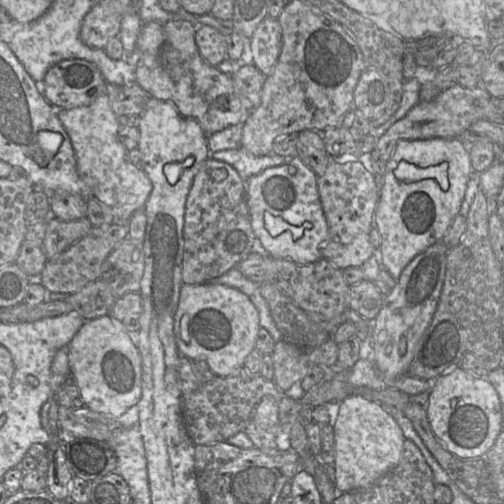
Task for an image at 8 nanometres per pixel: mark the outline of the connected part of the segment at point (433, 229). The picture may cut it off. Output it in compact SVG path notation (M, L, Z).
M460 138L401 139L398 141L381 177L379 201L374 214L374 226L377 227L381 237L379 249L382 266L395 280L416 255L442 240L454 218L459 215L473 172L469 146Z

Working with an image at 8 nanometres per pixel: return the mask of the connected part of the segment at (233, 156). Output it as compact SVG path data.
M243 147L211 152L209 158L225 162L232 166L246 183L252 177L268 168L286 164L291 158L284 156L256 156Z

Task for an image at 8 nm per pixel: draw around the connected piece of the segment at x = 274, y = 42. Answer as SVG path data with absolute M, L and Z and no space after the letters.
M267 16L259 23L250 39L250 48L253 66L265 77L270 76L282 49L282 29L278 19Z

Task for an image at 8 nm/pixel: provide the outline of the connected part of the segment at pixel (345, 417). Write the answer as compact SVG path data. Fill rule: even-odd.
M350 394L340 401L333 425L335 441L335 487L338 492L366 490L400 462L405 437L396 420L378 403Z

